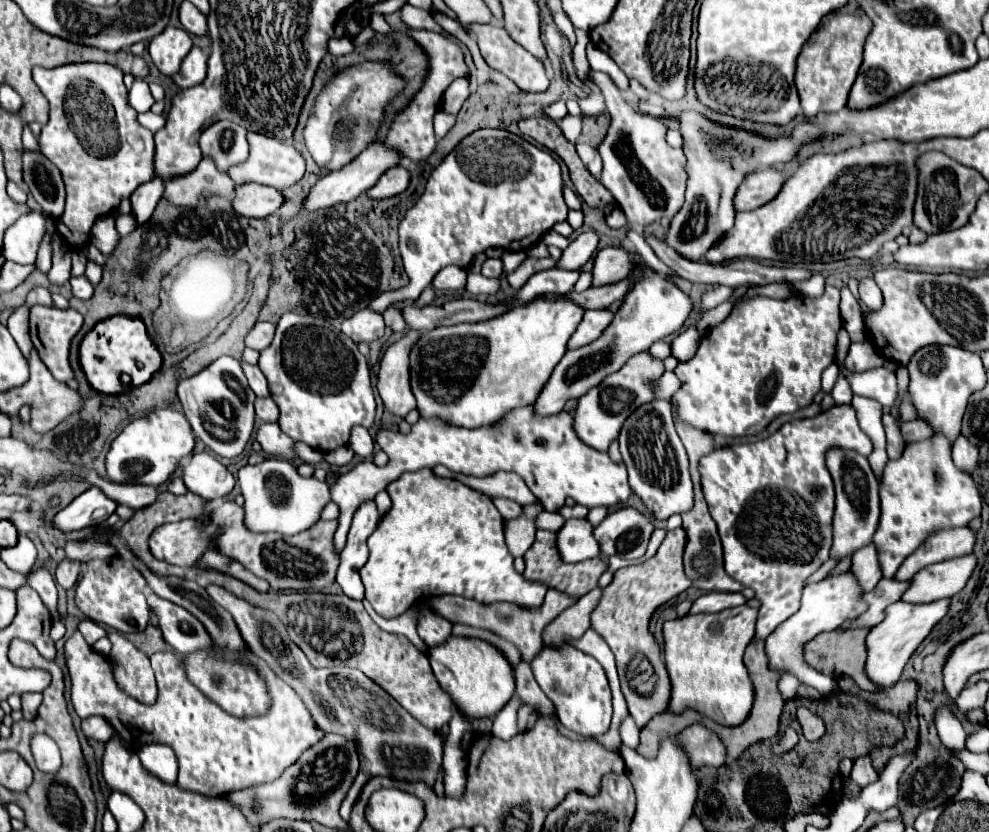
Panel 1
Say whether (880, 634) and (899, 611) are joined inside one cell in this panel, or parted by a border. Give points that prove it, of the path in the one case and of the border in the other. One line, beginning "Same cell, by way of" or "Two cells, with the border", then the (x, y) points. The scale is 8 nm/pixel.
Same cell, by way of (891, 623)

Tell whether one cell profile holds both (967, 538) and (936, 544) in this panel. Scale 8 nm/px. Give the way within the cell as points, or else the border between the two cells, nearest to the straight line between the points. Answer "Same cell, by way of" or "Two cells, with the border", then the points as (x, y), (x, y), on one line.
Same cell, by way of (950, 538)

